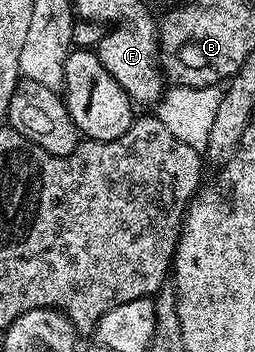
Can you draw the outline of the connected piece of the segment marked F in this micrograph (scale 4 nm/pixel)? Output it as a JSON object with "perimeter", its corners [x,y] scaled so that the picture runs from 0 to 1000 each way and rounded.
{"perimeter":[[[596,57],[541,71],[443,77],[373,131],[380,165],[420,190],[435,224],[498,259],[498,270],[541,301],[612,301],[655,253],[655,230],[624,182],[624,94]]]}

